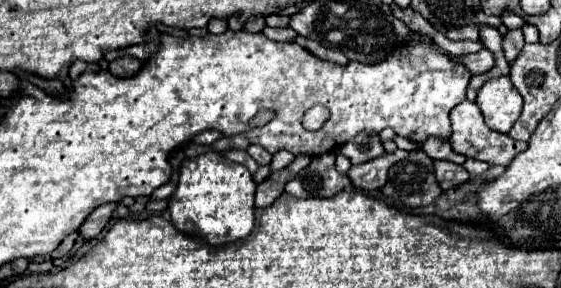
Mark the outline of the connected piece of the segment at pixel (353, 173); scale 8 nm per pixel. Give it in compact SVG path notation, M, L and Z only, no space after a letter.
M396 149L394 153L385 153L380 155L378 159L372 159L372 161L362 163L362 165L350 167L348 177L354 183L354 187L358 187L358 189L364 189L364 191L380 189L388 181L390 167L400 160L406 159L409 154L410 152L401 149Z

